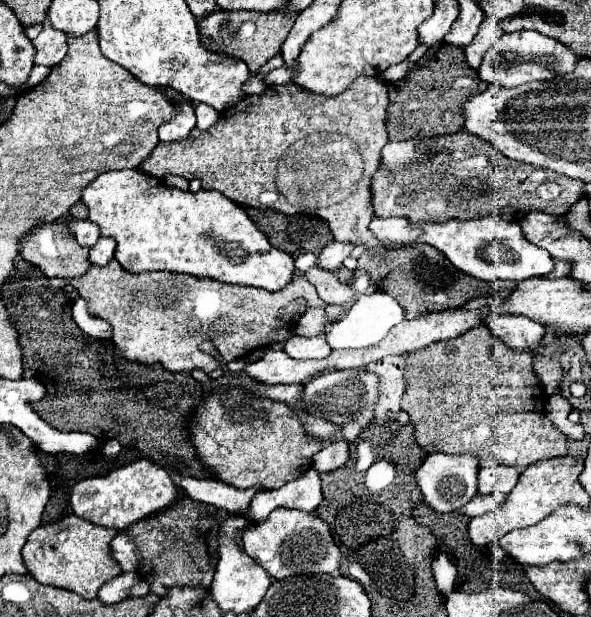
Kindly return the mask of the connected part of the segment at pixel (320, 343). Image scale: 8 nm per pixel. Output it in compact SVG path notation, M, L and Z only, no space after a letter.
M354 300L346 302L346 304L344 304L344 310L342 310L336 318L326 316L324 330L314 338L304 338L304 336L300 335L292 336L292 338L286 342L284 352L297 360L323 359L328 357L332 353L332 348L326 342L326 335L330 332L330 328L332 328L336 322L340 322L340 320L346 316L346 312L352 308L352 304L354 304Z

